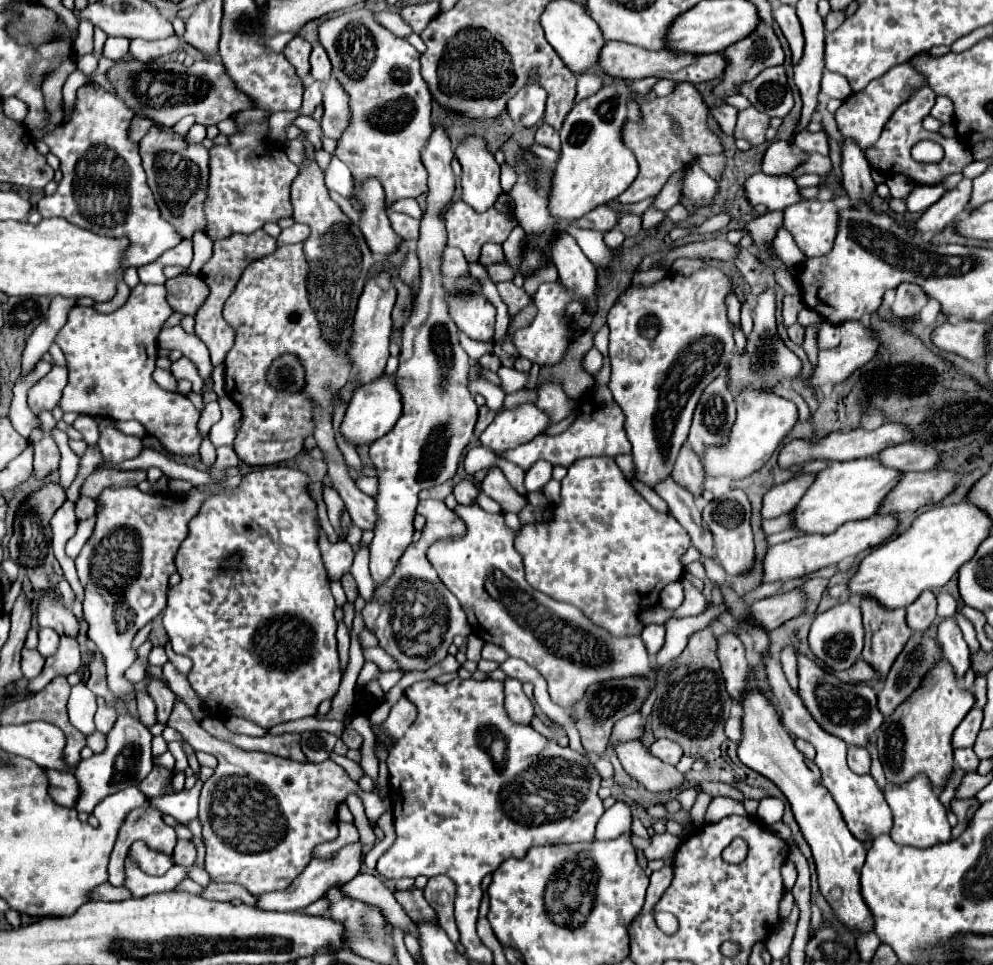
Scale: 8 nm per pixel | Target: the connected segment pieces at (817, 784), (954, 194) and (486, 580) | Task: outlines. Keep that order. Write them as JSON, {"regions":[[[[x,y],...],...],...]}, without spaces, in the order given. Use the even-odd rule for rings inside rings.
{"regions":[[[[753,686],[743,698],[741,718],[743,718],[743,738],[741,738],[743,742],[739,744],[739,760],[747,768],[769,778],[789,800],[793,816],[803,832],[803,838],[807,840],[813,852],[819,892],[829,902],[829,906],[833,908],[833,914],[843,926],[847,926],[851,932],[857,932],[857,934],[871,932],[875,920],[873,920],[873,914],[869,912],[869,906],[861,898],[861,888],[859,888],[859,872],[863,868],[867,848],[845,826],[845,820],[837,810],[837,804],[833,802],[829,790],[821,782],[821,772],[817,770],[817,764],[813,760],[807,760],[795,748],[775,708]]],[[[963,178],[953,190],[945,192],[939,202],[935,202],[931,208],[925,210],[921,220],[917,222],[917,232],[929,232],[929,230],[943,230],[955,218],[969,206],[971,198],[971,180]]],[[[459,504],[455,508],[455,514],[459,518],[463,518],[463,522],[467,524],[465,538],[453,540],[453,542],[435,542],[427,550],[429,562],[435,566],[443,584],[461,602],[461,608],[467,612],[473,634],[485,642],[501,646],[509,656],[521,658],[529,666],[539,670],[539,674],[549,684],[549,696],[555,704],[559,704],[563,708],[571,708],[573,702],[577,702],[577,698],[581,698],[581,694],[585,694],[587,686],[593,682],[621,678],[621,676],[649,674],[649,670],[651,670],[649,654],[645,650],[641,636],[613,638],[607,630],[593,626],[593,622],[589,622],[589,618],[585,618],[585,614],[581,614],[581,610],[577,610],[575,606],[557,602],[557,600],[533,590],[525,582],[521,556],[513,548],[515,532],[505,526],[503,512],[489,514],[483,508],[479,508],[477,504],[467,504],[467,506]]]]}

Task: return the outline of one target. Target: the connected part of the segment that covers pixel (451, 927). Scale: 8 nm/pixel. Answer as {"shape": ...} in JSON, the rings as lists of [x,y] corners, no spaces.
{"shape":[[[433,876],[429,878],[425,886],[425,898],[431,904],[431,908],[437,912],[439,926],[447,932],[447,936],[457,942],[457,926],[453,922],[453,898],[455,898],[455,886],[447,876]]]}

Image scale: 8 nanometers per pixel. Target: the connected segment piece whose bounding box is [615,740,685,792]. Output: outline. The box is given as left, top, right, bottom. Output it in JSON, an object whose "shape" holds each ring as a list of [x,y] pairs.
{"shape":[[[639,740],[617,744],[615,752],[625,772],[651,792],[667,792],[685,782],[685,776],[675,766],[669,766],[649,754]]]}

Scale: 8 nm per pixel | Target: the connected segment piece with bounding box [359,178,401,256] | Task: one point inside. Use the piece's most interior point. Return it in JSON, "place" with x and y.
{"place":[380,238]}

